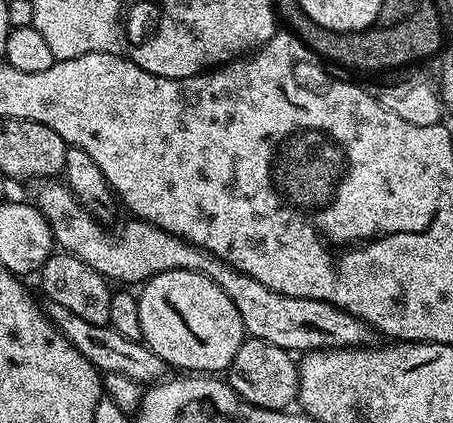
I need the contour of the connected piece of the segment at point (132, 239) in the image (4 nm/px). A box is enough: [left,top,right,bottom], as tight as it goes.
[34,180,373,350]

